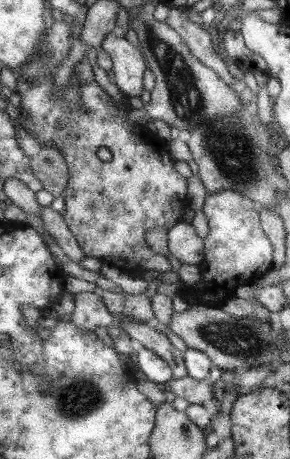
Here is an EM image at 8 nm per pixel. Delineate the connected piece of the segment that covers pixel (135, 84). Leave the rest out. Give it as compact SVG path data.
M112 32L104 35L100 49L107 52L111 60L111 70L114 73L112 82L126 97L140 96L142 92L143 72L147 63L142 52L130 46L124 37L114 36Z

